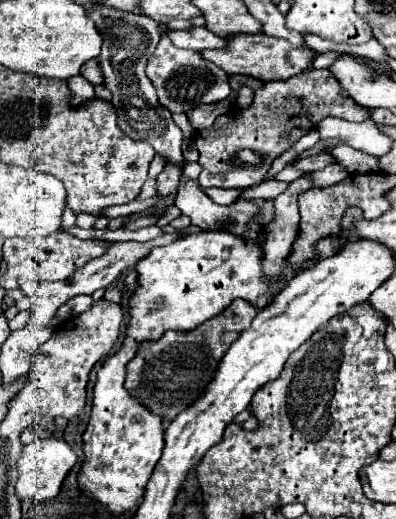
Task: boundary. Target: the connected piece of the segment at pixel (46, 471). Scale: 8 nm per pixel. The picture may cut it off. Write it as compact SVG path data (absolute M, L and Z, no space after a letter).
M36 439L34 443L22 449L22 457L18 459L18 483L16 493L20 499L34 499L34 501L50 501L60 493L64 477L76 465L76 453L70 445L62 439Z

